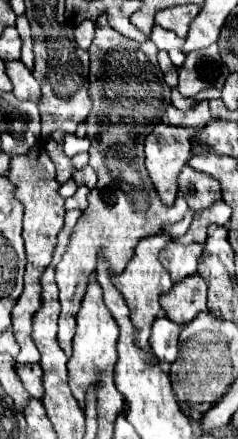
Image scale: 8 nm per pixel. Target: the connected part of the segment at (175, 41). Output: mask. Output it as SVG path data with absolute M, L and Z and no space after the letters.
M156 25L156 27L152 29L152 33L150 33L150 39L156 43L158 49L168 51L168 55L170 55L170 59L172 59L172 63L174 63L176 67L180 67L180 65L184 63L184 57L186 57L186 55L182 53L184 39L176 37L176 33L172 33L172 31L162 29L162 27Z

